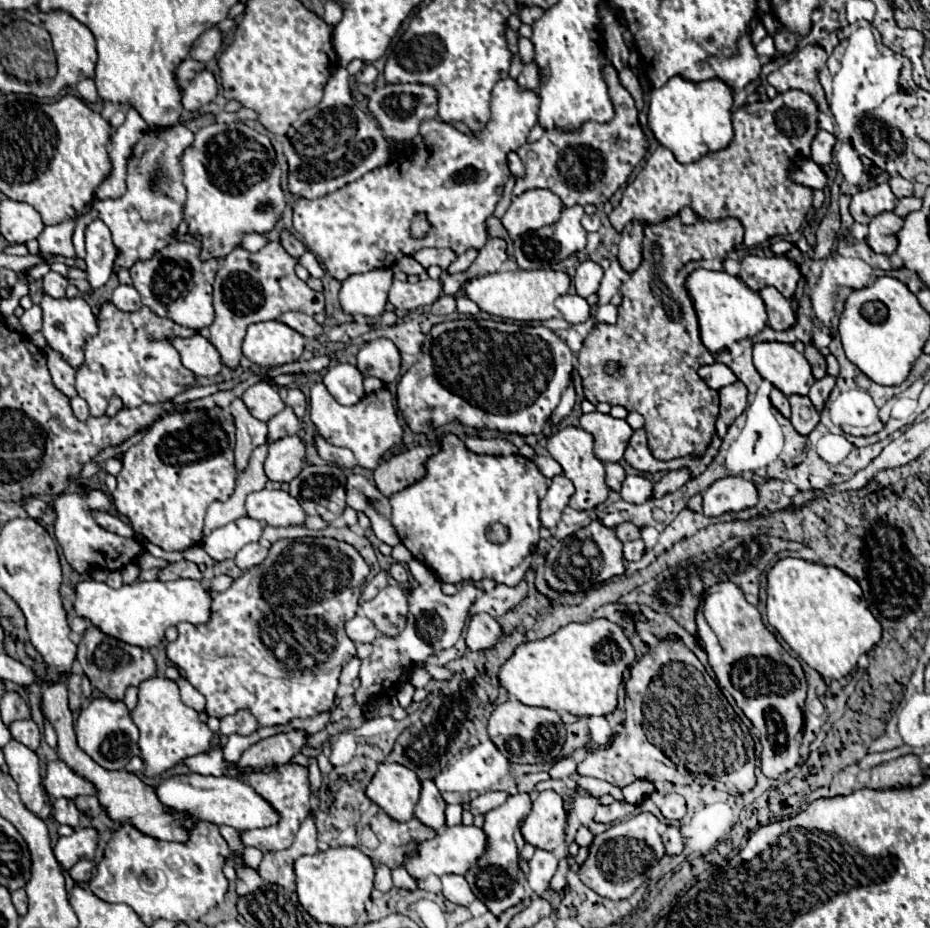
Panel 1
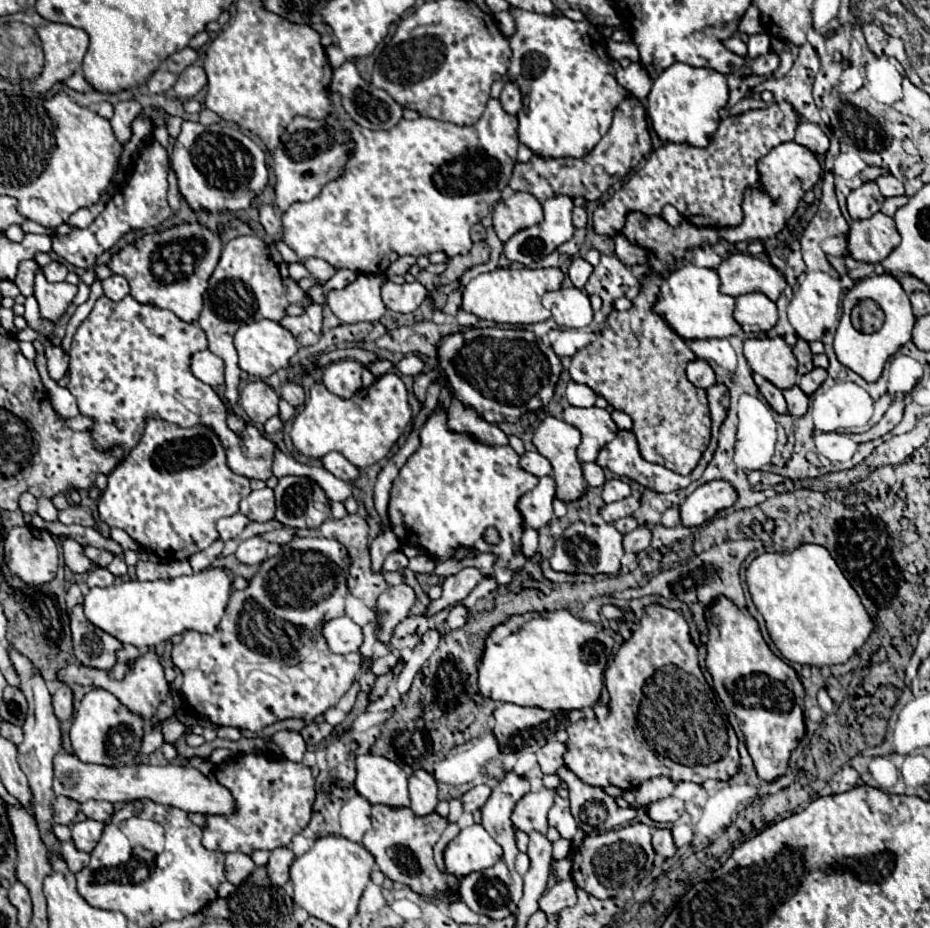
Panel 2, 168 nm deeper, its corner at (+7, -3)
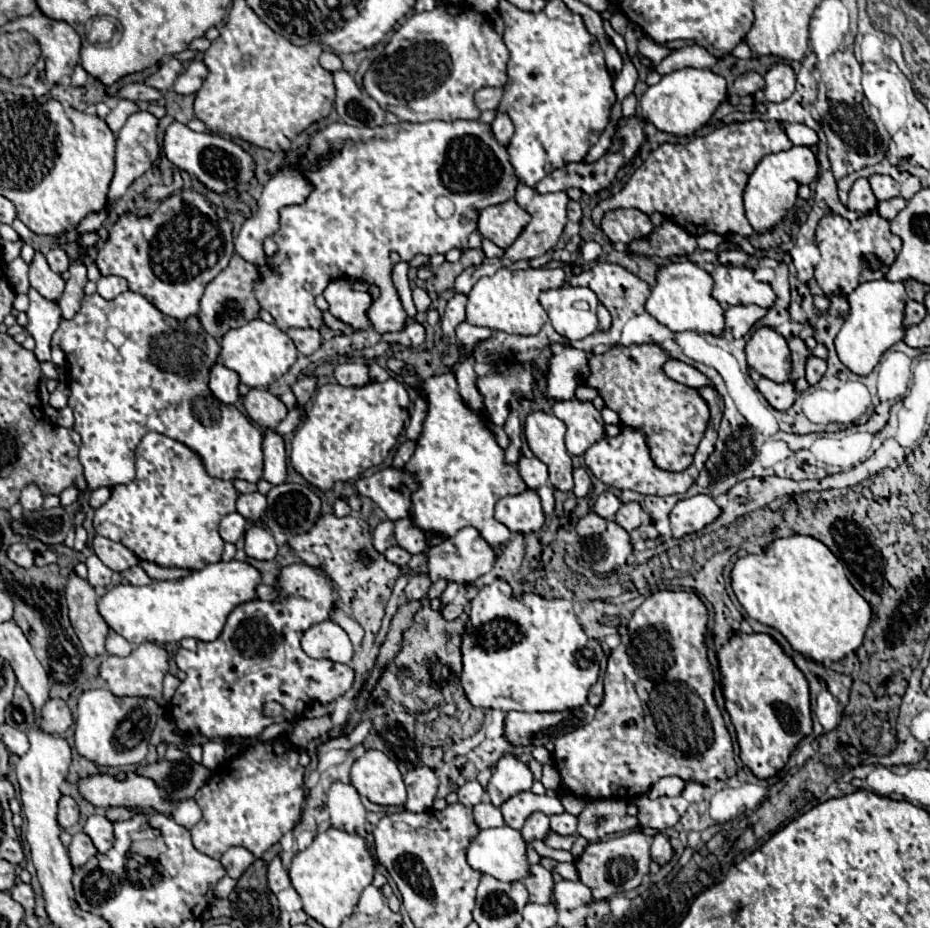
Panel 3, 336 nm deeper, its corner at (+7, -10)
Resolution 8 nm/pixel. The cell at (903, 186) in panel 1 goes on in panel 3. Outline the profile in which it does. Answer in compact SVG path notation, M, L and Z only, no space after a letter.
M871 175L869 183L871 183L871 189L879 201L899 197L899 183L889 175Z

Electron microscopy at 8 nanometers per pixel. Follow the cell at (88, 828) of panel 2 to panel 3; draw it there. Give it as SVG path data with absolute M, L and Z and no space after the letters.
M93 815L87 819L83 831L93 839L99 853L105 853L113 847L115 835L113 835L113 823L105 815Z

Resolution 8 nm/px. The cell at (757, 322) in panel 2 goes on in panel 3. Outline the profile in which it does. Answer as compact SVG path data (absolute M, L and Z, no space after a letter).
M729 307L725 311L725 331L731 333L735 339L741 339L751 331L751 327L765 315L761 307Z

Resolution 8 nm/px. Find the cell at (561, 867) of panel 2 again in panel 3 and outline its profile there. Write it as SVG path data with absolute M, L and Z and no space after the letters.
M481 801L473 807L473 813L475 813L475 821L479 823L481 829L489 829L489 827L501 827L505 825L503 823L503 815L501 811L489 803L489 801Z

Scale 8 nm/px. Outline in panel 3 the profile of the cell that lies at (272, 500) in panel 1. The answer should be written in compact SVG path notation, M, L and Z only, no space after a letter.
M259 491L239 495L239 499L237 499L237 511L245 519L251 519L251 521L257 521L261 517L261 513L265 511L265 507L267 507L267 499Z

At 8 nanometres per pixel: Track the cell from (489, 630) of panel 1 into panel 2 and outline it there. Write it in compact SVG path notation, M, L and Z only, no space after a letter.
M463 604L453 606L449 612L449 618L447 618L447 626L451 630L459 630L465 626L465 622L467 622L467 608Z

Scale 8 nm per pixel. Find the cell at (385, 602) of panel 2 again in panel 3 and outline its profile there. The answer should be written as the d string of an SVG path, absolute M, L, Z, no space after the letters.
M417 573L415 577L409 579L409 583L407 583L407 587L405 587L405 593L407 593L409 599L413 601L413 599L421 599L421 597L427 593L429 587L431 587L429 575L427 575L427 573Z

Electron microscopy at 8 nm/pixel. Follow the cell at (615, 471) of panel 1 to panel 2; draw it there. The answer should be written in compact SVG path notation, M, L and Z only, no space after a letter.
M583 464L583 476L589 486L603 486L605 484L605 474L599 464Z

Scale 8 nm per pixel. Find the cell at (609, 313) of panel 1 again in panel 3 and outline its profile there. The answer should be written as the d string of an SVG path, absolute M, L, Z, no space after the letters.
M691 261L683 263L669 263L659 267L657 271L657 283L651 289L651 295L645 303L645 309L665 327L671 331L697 331L697 333L711 333L711 335L723 335L725 319L723 319L723 307L711 297L713 279L707 271L697 267Z

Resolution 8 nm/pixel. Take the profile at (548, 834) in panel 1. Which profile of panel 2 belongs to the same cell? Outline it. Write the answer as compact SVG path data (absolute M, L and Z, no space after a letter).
M541 790L541 792L527 792L523 800L515 806L515 812L511 816L515 828L529 834L537 830L539 834L547 834L547 814L553 806L553 790Z

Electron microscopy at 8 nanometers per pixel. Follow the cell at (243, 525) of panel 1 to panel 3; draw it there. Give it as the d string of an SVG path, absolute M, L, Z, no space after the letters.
M229 513L221 519L221 527L219 527L219 533L223 537L223 541L229 541L229 543L235 543L245 531L245 517L239 515L239 513Z

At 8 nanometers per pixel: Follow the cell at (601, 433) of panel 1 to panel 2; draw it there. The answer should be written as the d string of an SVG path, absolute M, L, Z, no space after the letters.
M569 406L563 412L563 420L581 432L581 444L577 452L581 462L595 462L599 452L617 434L617 426L611 420L609 412L597 406L591 406L591 408Z

